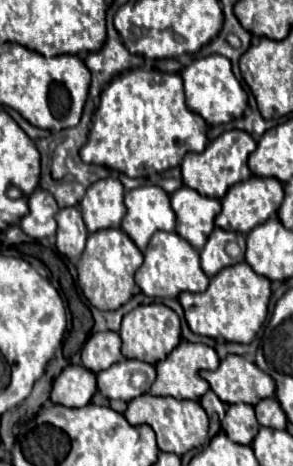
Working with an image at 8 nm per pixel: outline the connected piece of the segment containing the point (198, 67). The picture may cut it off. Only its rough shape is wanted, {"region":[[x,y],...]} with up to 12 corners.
{"region":[[227,57],[181,71],[185,103],[207,125],[243,115],[247,93]]}

